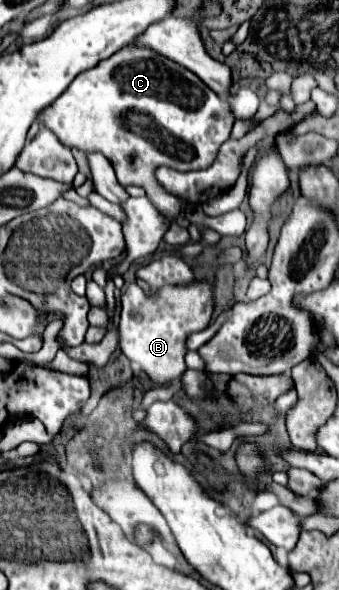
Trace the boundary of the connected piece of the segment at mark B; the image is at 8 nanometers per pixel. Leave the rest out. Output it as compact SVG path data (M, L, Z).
M194 281L192 285L184 287L164 287L158 293L158 299L148 299L138 283L130 283L122 293L122 313L118 327L114 331L108 331L98 345L82 343L78 347L68 347L64 351L72 359L104 367L112 351L120 347L130 361L140 365L140 369L148 375L148 379L154 385L168 385L186 371L184 365L186 337L194 331L206 329L210 317L212 317L212 291L208 283Z

